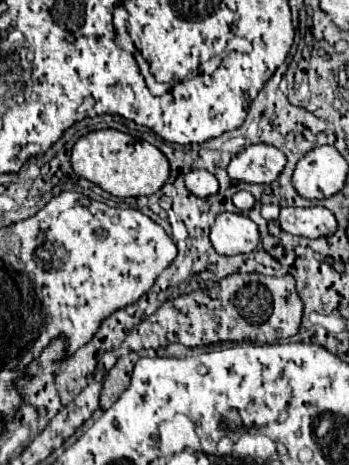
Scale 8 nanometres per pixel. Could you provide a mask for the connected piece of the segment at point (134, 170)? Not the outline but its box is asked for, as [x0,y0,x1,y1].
[70,129,170,197]

